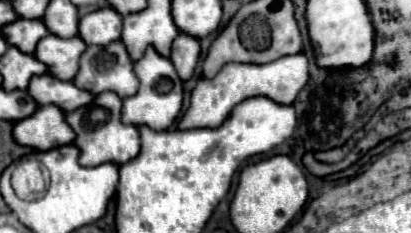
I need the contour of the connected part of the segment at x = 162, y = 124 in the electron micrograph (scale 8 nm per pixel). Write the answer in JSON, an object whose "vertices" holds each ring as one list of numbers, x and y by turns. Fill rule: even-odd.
{"vertices":[[151,46,147,48,145,56,135,62,135,74,139,78,139,90,135,96,123,100,123,112,121,120,123,124,133,124,133,126,151,126,153,130,167,130,173,126,175,118,181,112,183,106,183,82,175,74,175,68,171,66,169,58,163,58]]}

